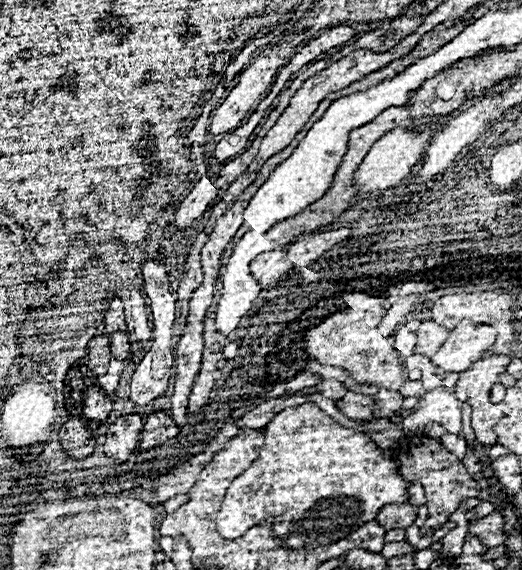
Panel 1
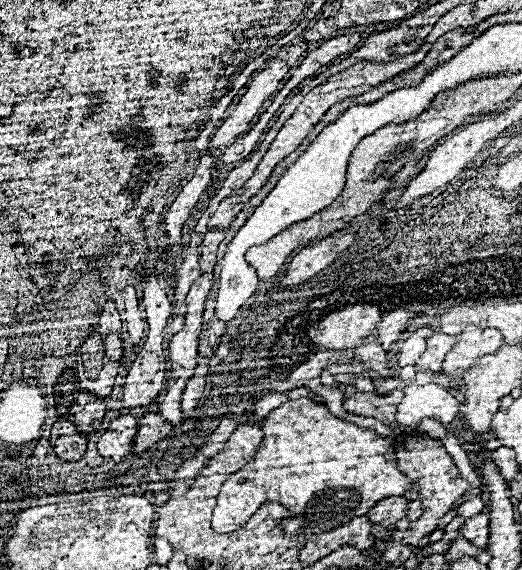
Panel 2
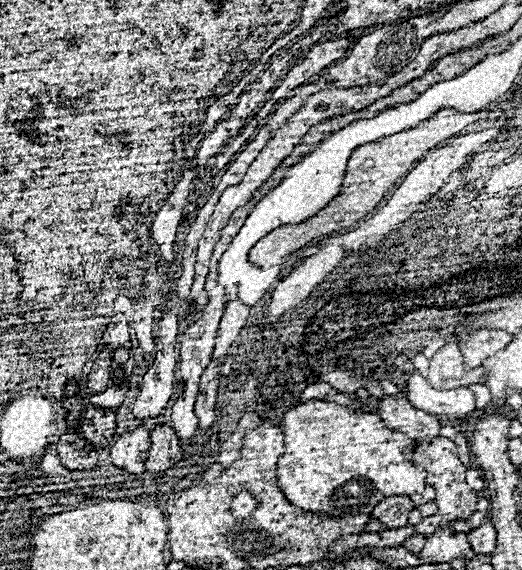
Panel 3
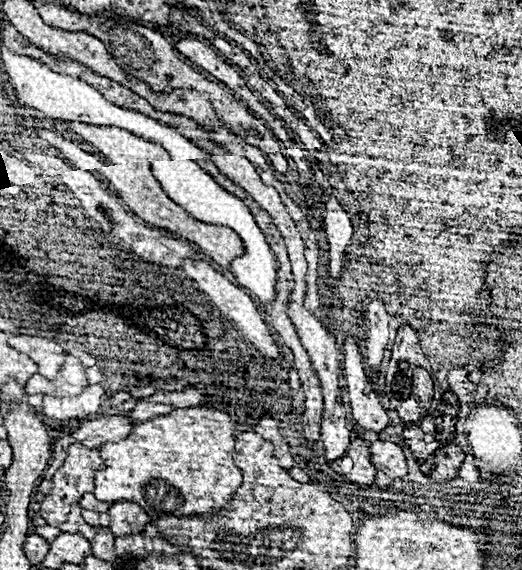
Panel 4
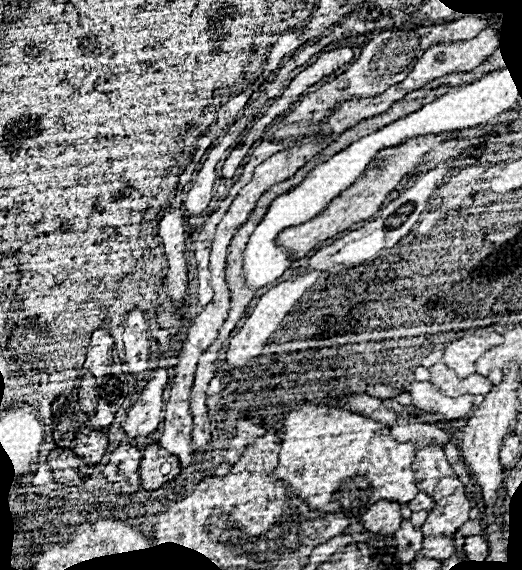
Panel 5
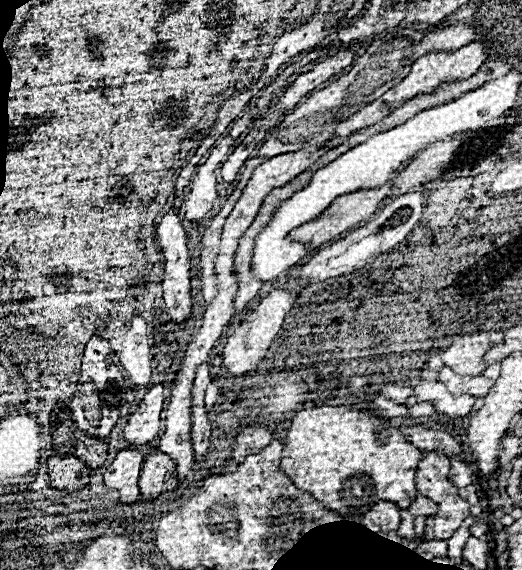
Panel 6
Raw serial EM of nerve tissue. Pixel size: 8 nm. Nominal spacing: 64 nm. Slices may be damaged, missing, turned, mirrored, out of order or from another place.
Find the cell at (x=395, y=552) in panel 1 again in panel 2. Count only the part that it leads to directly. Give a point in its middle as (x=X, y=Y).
(x=424, y=460)

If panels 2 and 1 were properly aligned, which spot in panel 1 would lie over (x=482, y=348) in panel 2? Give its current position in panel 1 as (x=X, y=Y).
(x=475, y=342)

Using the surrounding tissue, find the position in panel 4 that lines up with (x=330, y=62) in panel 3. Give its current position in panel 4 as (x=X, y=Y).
(x=192, y=57)

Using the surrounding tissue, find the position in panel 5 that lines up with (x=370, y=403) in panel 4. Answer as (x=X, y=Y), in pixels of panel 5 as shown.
(x=141, y=401)

